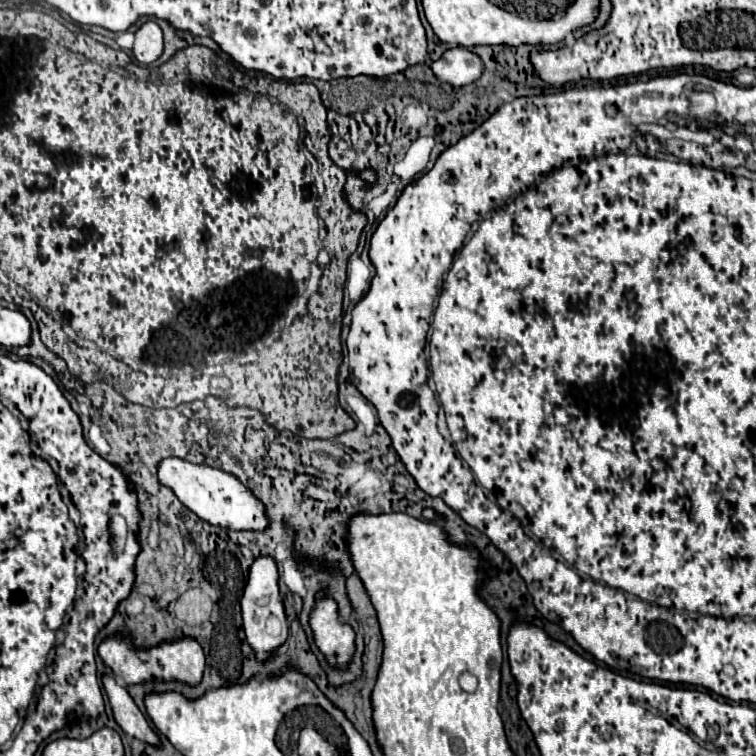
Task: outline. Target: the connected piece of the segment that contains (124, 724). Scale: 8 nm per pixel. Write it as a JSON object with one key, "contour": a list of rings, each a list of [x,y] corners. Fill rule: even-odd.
{"contour":[[[103,676],[103,686],[107,690],[109,704],[113,708],[113,716],[117,720],[117,724],[123,728],[123,732],[145,744],[159,748],[161,746],[159,736],[153,732],[153,728],[149,726],[147,718],[137,708],[137,704],[129,696],[129,692],[123,686],[119,686],[113,676]]]}

